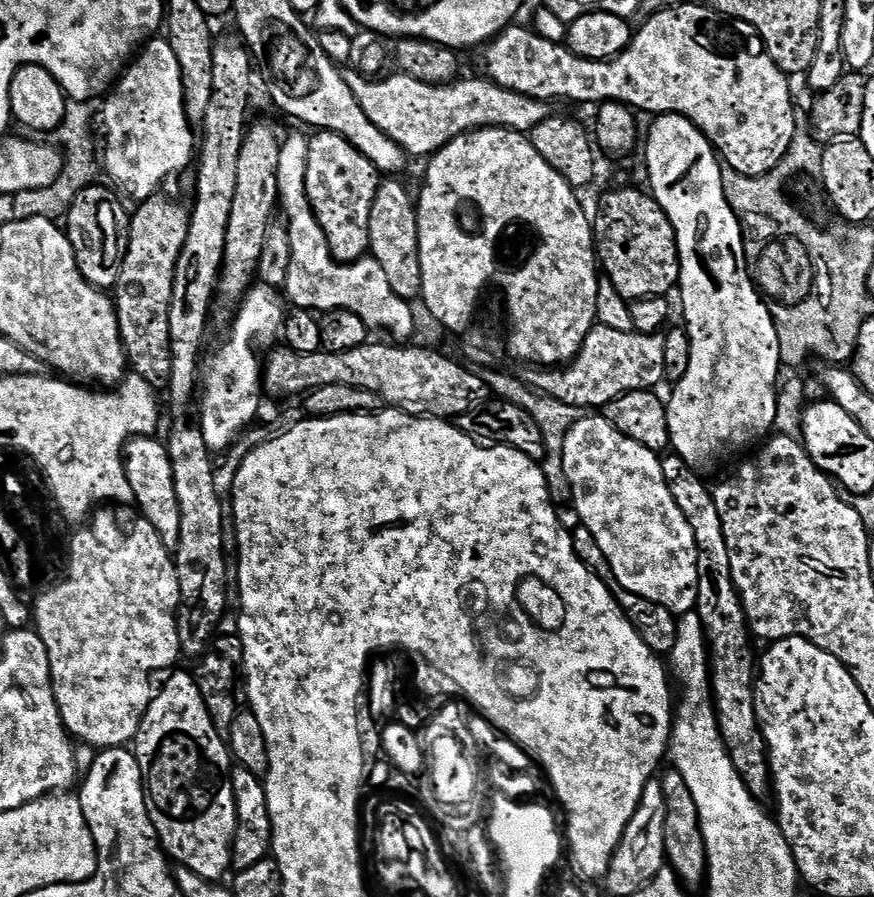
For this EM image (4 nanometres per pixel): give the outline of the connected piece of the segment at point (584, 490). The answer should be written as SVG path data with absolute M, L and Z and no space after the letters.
M584 414L570 434L566 434L562 462L566 466L566 478L570 478L571 507L576 508L579 523L594 534L594 542L598 542L602 554L606 554L613 581L630 594L666 606L671 612L693 611L700 581L696 539L690 522L686 522L686 514L678 510L678 502L674 502L674 494L670 494L670 486L662 474L661 457L622 434L603 414Z

